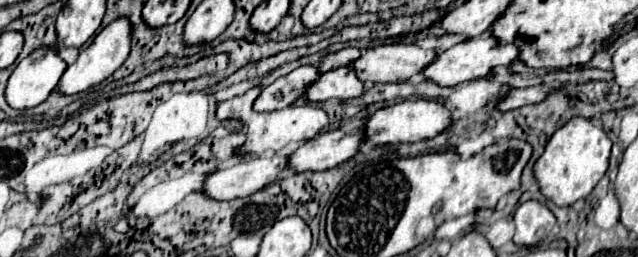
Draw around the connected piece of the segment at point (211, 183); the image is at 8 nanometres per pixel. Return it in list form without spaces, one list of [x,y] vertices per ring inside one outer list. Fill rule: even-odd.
[[[248,157],[236,161],[236,165],[220,167],[204,183],[204,193],[218,201],[236,197],[248,197],[270,183],[278,181],[278,175],[288,167],[288,157]]]

